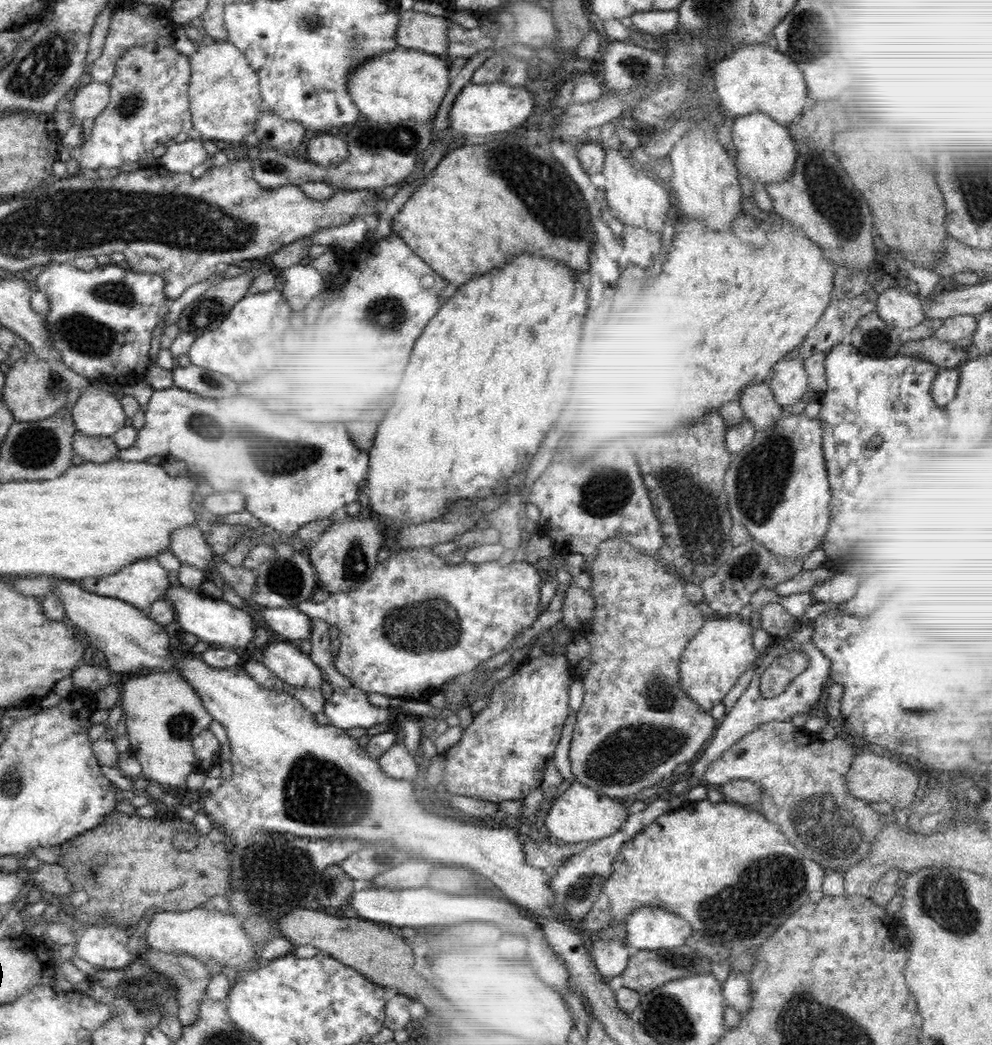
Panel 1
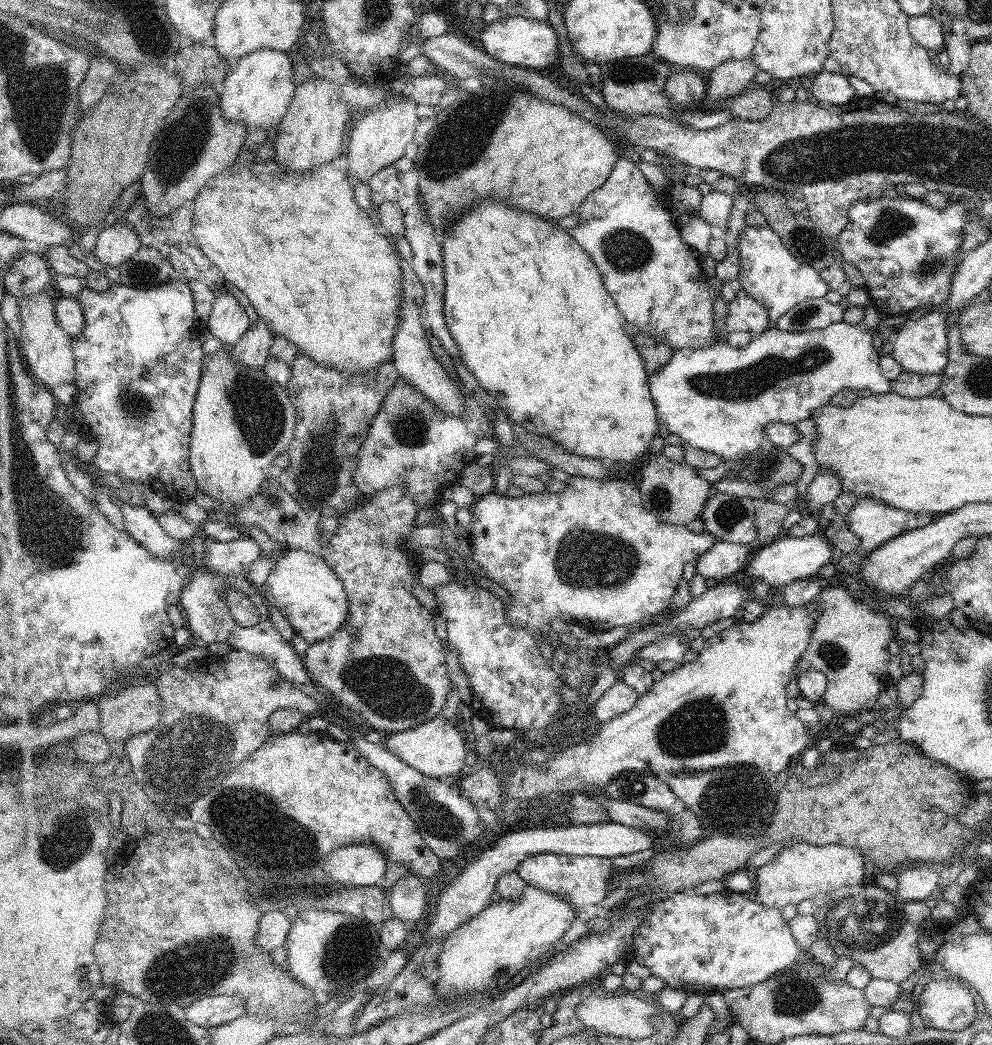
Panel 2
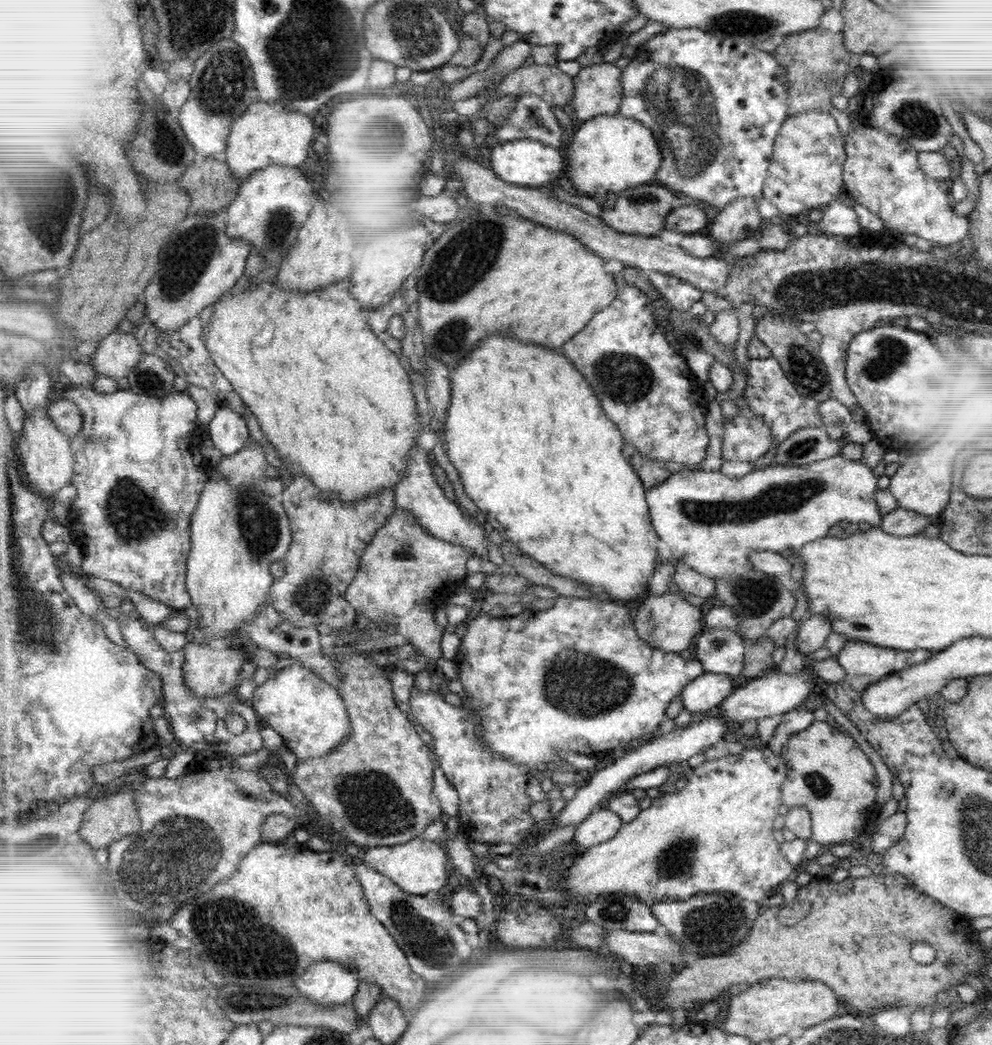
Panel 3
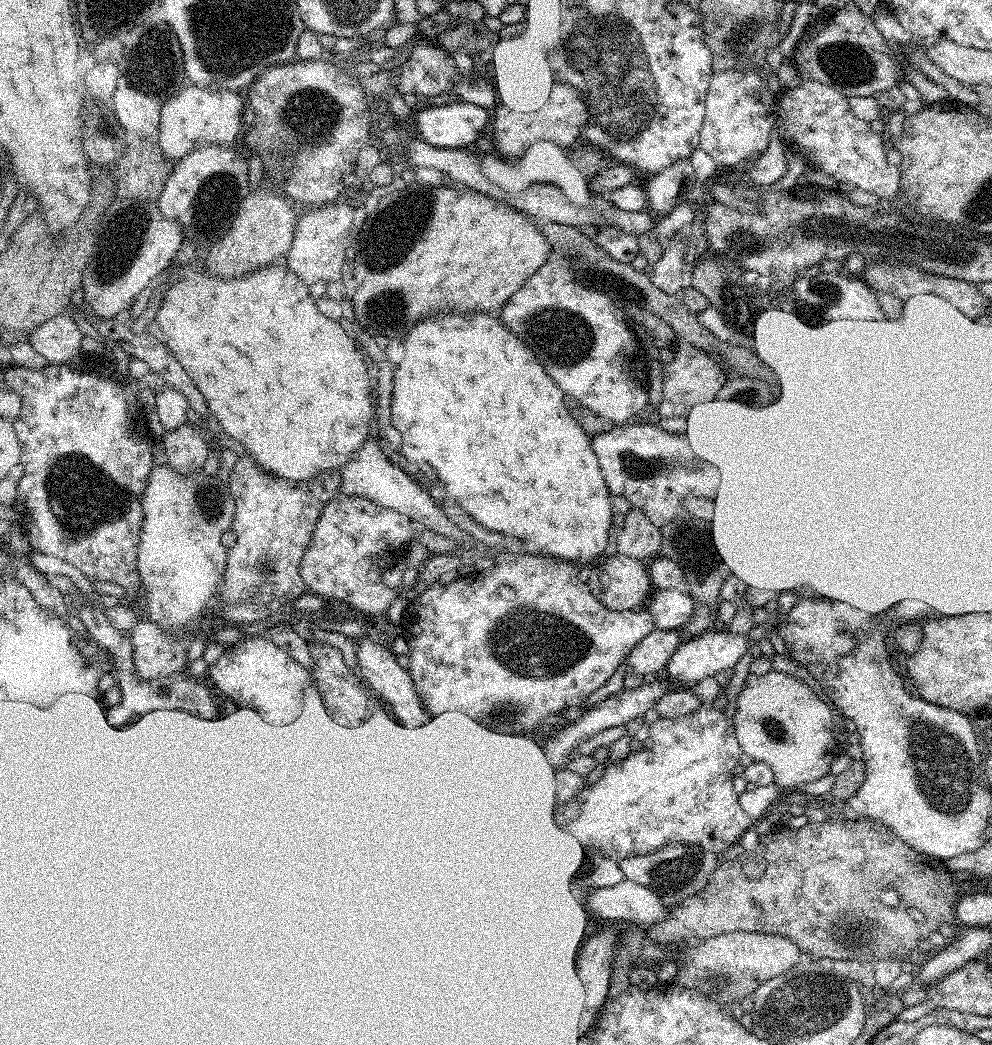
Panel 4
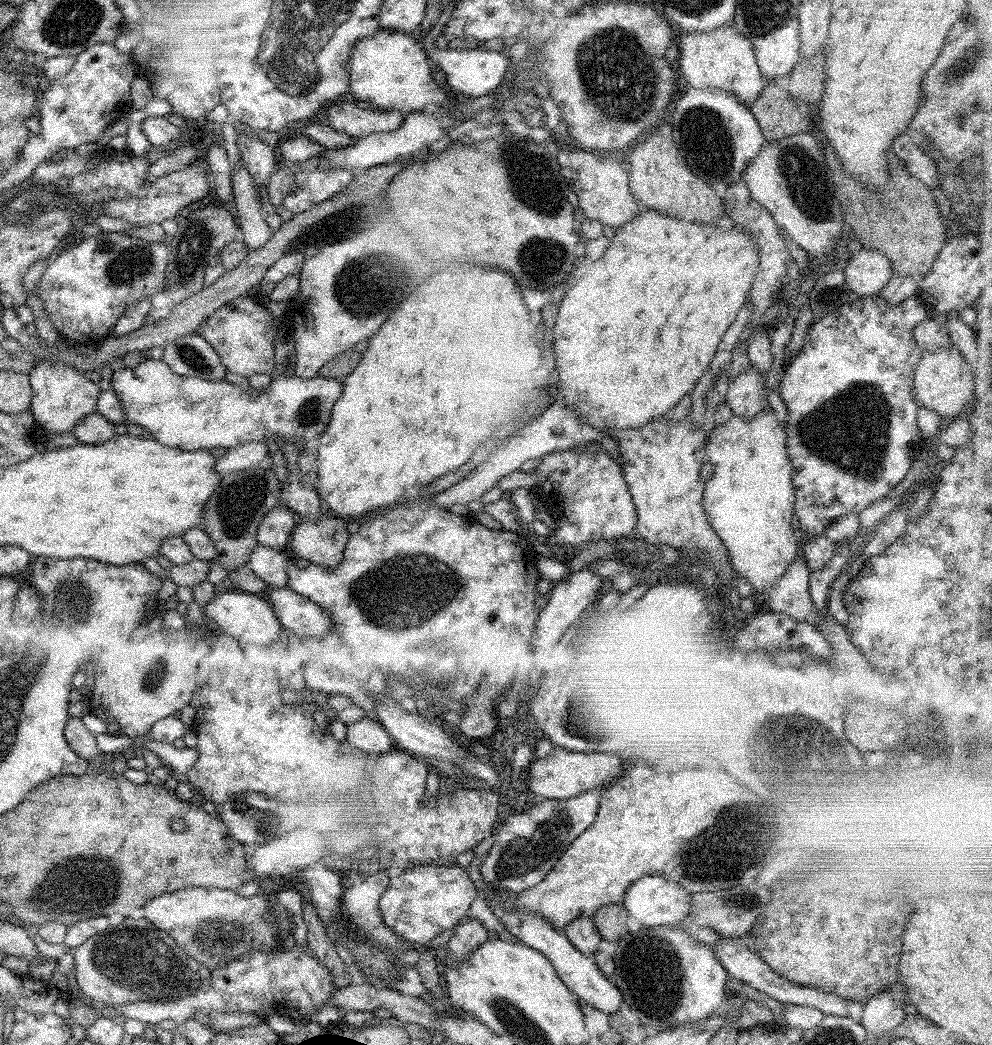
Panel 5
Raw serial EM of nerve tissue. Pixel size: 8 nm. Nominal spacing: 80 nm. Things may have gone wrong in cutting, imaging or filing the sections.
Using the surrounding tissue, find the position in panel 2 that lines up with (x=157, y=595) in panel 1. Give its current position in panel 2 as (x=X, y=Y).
(x=862, y=528)

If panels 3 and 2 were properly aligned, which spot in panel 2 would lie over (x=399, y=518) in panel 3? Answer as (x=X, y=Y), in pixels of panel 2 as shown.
(x=400, y=403)

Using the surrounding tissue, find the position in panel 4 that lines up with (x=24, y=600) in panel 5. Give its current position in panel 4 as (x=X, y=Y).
(x=913, y=636)

